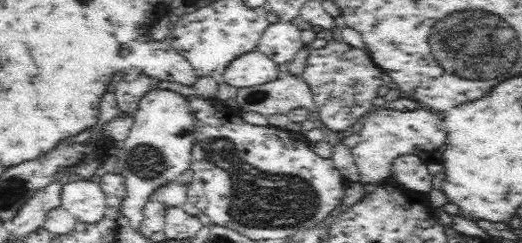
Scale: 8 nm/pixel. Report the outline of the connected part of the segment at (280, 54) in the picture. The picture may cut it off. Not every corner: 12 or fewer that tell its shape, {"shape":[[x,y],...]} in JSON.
{"shape":[[292,21],[269,23],[256,50],[273,62],[291,61],[303,46]]}

